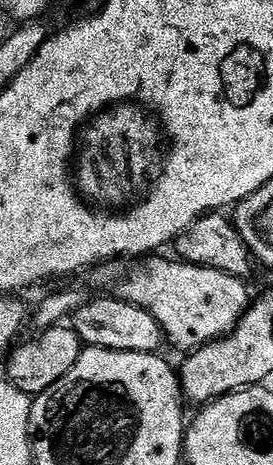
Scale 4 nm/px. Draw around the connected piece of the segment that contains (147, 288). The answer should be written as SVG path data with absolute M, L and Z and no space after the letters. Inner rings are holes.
M119 257L105 260L89 268L90 283L98 290L95 292L122 299L152 313L165 342L171 343L181 353L199 351L205 343L224 338L242 320L252 299L252 295L246 292L247 284L243 280L198 263L184 263L173 258L153 259Z

